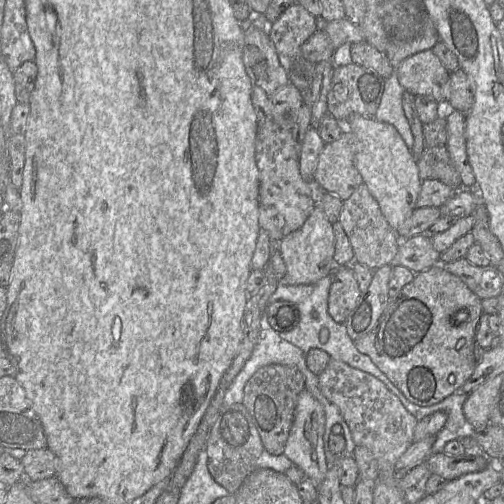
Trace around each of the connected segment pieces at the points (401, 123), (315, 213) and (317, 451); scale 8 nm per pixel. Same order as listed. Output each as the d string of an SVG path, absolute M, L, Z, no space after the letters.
M395 68L392 75L390 75L385 80L382 98L381 98L379 107L376 111L376 114L374 115L374 118L380 122L385 122L394 126L396 130L399 132L399 134L401 135L401 137L403 138L403 140L405 141L407 147L411 149L412 151L412 147L414 145L414 137L403 110L402 97L403 97L404 91L405 89L400 85L398 81L396 68Z
M319 205L313 208L298 230L285 236L277 243L276 247L287 267L284 279L279 282L284 282L288 285L314 284L330 275L336 267L333 226Z
M303 389L297 399L297 403L295 406L295 410L294 410L294 419L293 419L293 423L289 432L289 436L287 438L287 442L285 445L285 449L284 449L284 455L286 457L288 457L294 465L296 465L298 468L300 468L304 474L306 475L306 477L310 478L316 485L317 485L317 493L318 493L318 485L324 480L326 473L328 471L328 464L326 461L326 456L325 456L325 450L324 450L324 440L323 440L323 435L324 435L324 431L325 431L325 413L324 413L324 409L322 407L322 405L306 390Z

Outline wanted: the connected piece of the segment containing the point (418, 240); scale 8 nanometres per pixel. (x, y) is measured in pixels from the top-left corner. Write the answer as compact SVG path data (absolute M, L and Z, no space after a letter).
M420 234L401 239L394 264L407 267L415 274L440 263L440 255L433 247L431 235Z

